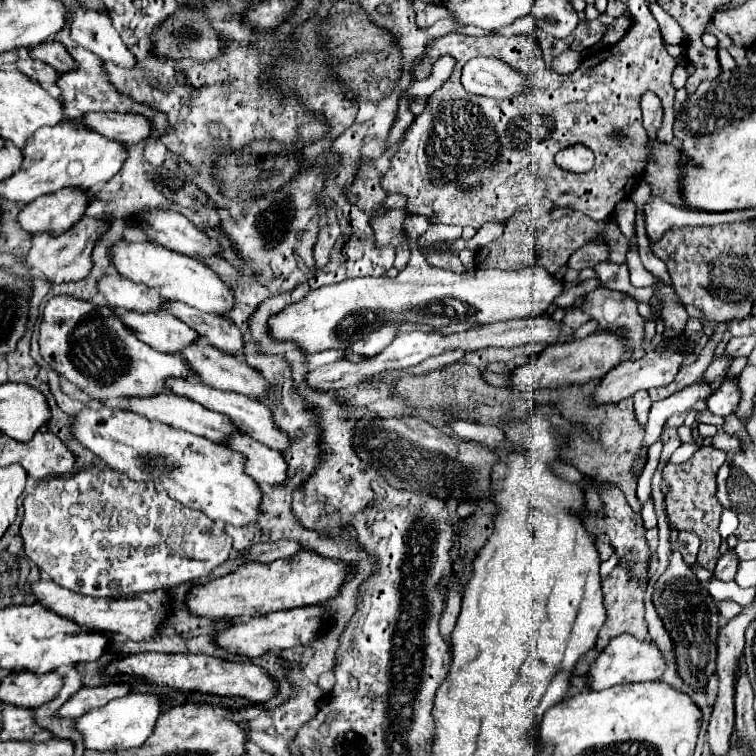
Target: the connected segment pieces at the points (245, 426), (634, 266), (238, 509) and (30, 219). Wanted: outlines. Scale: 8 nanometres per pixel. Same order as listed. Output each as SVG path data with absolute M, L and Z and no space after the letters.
M170 378L170 380L166 380L166 388L168 388L170 392L178 394L178 396L186 396L186 398L190 398L190 400L202 404L202 406L208 408L208 410L214 410L214 412L220 412L220 414L228 416L228 418L236 424L236 428L238 428L242 434L248 434L250 438L254 438L254 440L266 444L268 448L274 448L274 450L284 452L284 450L290 446L288 436L286 436L282 430L278 430L278 428L274 426L270 408L268 408L264 402L260 402L260 400L254 400L254 398L250 398L250 396L242 396L242 394L236 394L236 392L214 390L214 388L210 388L210 386L204 386L202 382L192 382L192 380L184 380L184 378Z
M636 246L628 252L626 262L628 262L630 282L634 287L651 287L655 290L656 277L644 268Z
M106 406L82 408L72 418L70 432L84 448L94 452L110 468L128 474L132 480L152 482L158 492L166 492L170 498L208 514L212 520L228 522L234 526L244 526L244 524L254 522L260 512L260 502L262 502L260 486L254 480L250 480L250 476L246 476L246 472L244 472L246 460L242 460L242 454L232 452L224 444L214 444L212 440L206 440L202 436L194 436L190 432L182 432L182 430L170 428L170 426L154 422L154 420L146 420L144 416L124 412L118 408L112 410Z
M62 188L50 196L40 196L38 200L24 204L16 216L20 228L28 234L50 232L58 236L72 228L86 212L88 196L78 188Z

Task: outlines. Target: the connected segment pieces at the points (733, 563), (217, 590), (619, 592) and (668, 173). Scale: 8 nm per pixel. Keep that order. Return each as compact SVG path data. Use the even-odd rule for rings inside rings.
M726 552L726 554L718 560L716 570L714 570L714 576L716 576L718 580L734 580L736 568L738 568L736 552Z
M298 552L296 556L274 560L270 564L244 564L222 578L196 584L186 594L186 606L190 614L208 620L264 616L278 610L316 606L338 594L348 570L350 568L340 560L328 560L318 554L314 556L314 552Z
M616 566L608 576L602 578L602 592L604 592L604 608L606 608L606 622L602 624L600 632L598 632L598 640L596 640L596 646L588 652L592 656L592 660L602 652L602 648L610 642L610 638L618 636L618 634L632 634L636 636L638 640L646 640L646 634L648 634L648 628L646 628L646 622L644 622L644 590L640 588L638 580L634 580L634 574L630 568L626 566Z
M656 140L648 142L650 152L648 152L648 162L642 174L642 180L646 184L650 184L652 194L660 196L664 200L668 200L670 204L678 206L678 208L686 208L684 200L680 196L680 186L678 186L678 160L680 160L680 144L672 142L672 144L662 144Z

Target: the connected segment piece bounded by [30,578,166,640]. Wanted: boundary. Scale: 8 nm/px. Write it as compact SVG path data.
M42 578L38 582L34 582L30 586L34 598L38 604L42 604L44 608L50 608L52 612L58 612L58 616L66 616L70 620L76 620L80 626L90 628L90 630L98 630L98 632L114 632L114 634L122 634L130 640L146 640L156 636L160 622L166 616L164 610L164 600L166 600L166 592L138 592L138 596L126 596L126 598L92 598L92 596L84 596L84 594L76 594L72 590L66 590L58 584L54 584L48 578Z

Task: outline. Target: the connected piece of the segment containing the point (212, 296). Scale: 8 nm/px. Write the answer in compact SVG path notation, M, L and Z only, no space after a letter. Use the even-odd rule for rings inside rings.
M120 240L120 242L112 244L110 260L112 260L112 266L124 278L158 290L158 294L166 300L178 300L196 310L212 312L212 314L224 314L234 304L230 286L224 284L220 280L220 276L216 272L212 272L206 264L202 264L200 260L194 260L190 256L170 252L168 248L162 248L158 244Z

